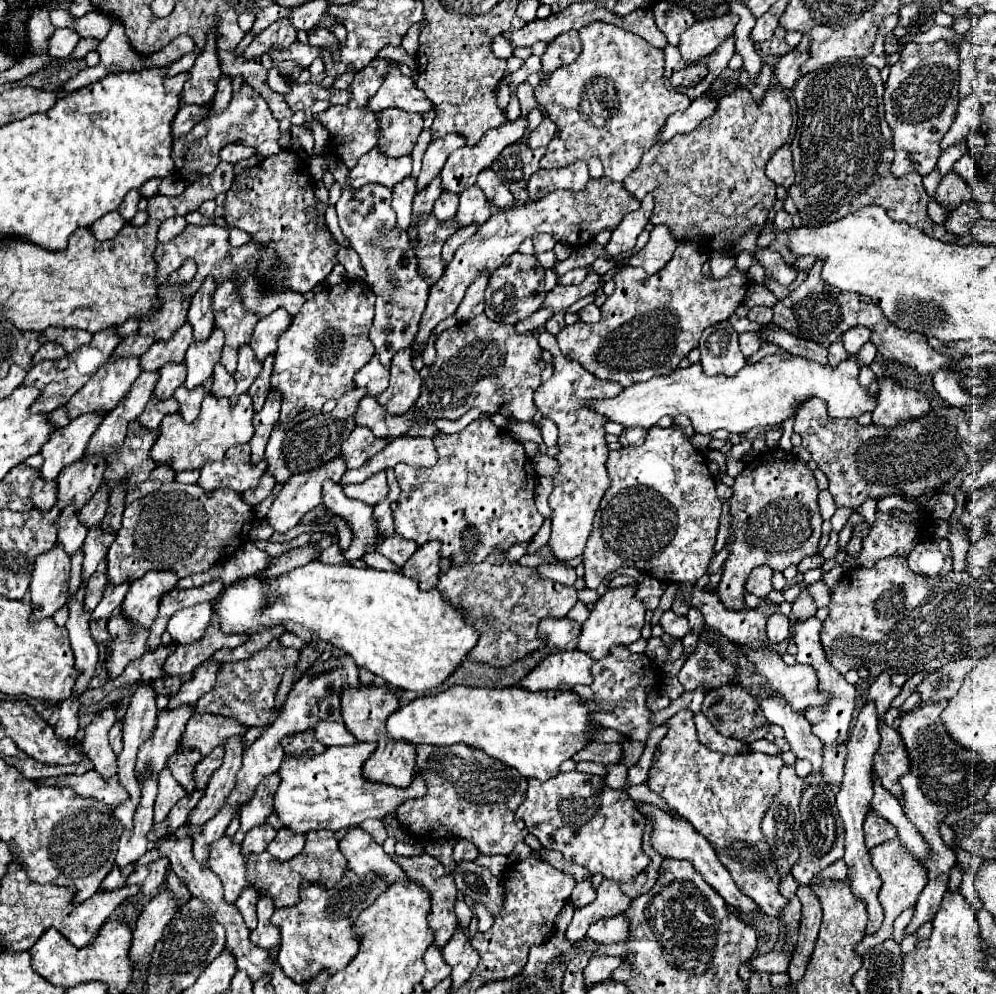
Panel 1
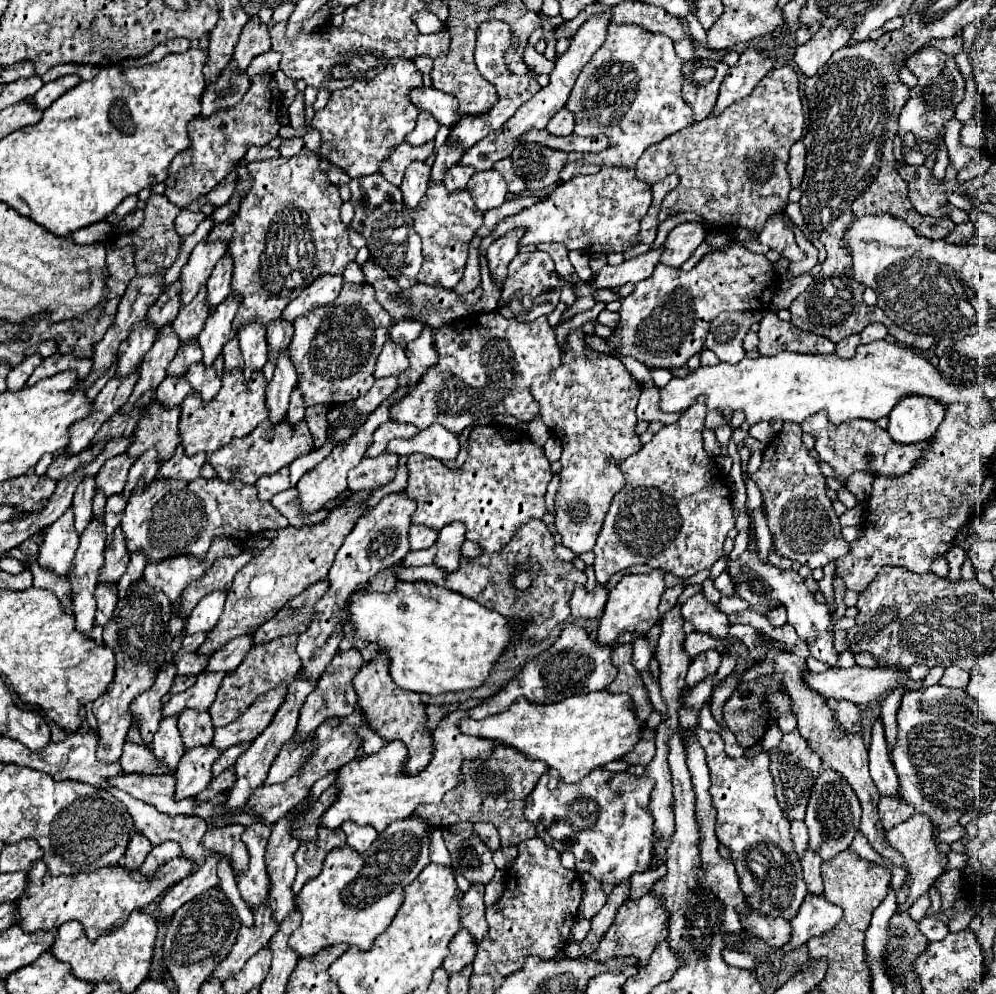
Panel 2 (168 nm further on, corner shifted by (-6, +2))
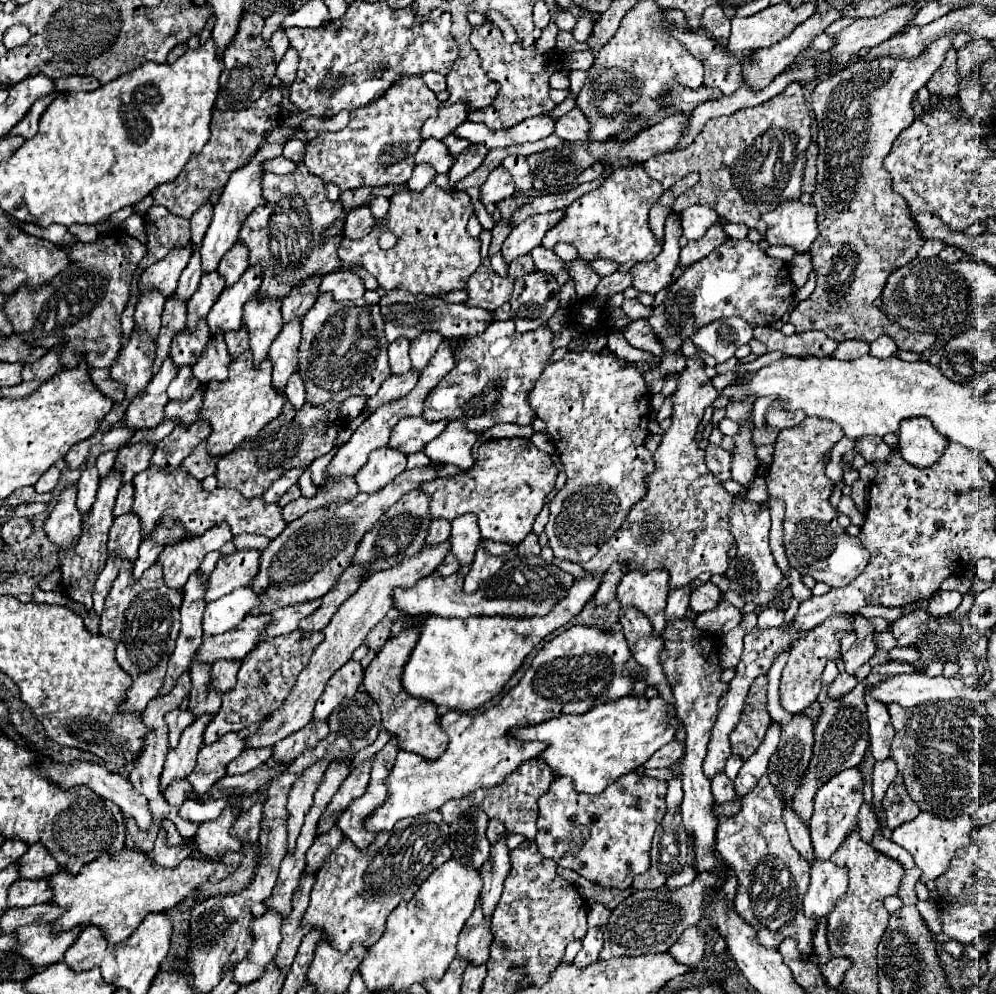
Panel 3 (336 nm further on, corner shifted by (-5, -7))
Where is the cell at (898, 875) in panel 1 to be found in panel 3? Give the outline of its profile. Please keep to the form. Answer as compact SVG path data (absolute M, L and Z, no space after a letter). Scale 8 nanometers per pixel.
M921 812L915 820L909 820L905 824L901 824L895 832L893 832L893 842L903 846L913 858L915 864L919 866L919 870L923 872L921 880L929 882L929 880L937 880L941 874L947 872L949 862L955 858L955 852L963 846L969 844L969 832L973 830L973 816L961 816L961 818L937 818L935 814L929 812Z

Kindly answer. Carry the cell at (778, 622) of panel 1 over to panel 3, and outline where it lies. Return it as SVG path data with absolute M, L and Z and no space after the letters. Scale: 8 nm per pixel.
M769 606L759 612L759 628L779 628L783 624L783 610Z

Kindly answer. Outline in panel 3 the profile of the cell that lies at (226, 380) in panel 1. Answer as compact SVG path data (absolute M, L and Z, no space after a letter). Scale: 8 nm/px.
M239 330L239 332L225 332L225 340L227 340L227 348L229 348L229 354L233 358L237 358L239 354L243 354L249 346L247 346L247 334L245 330Z

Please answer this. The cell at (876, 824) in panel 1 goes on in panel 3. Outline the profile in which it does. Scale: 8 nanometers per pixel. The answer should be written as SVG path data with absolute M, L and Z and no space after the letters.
M901 772L889 784L889 788L885 792L885 798L883 798L883 806L885 806L885 814L887 814L887 826L891 830L901 826L903 822L913 820L921 812L919 804L911 800L911 796L909 796L909 792L905 788Z

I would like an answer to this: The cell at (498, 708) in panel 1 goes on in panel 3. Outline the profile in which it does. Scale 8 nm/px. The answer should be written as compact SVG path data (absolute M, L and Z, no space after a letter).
M625 696L615 702L599 704L581 716L563 714L551 718L539 726L515 728L515 738L547 742L543 758L551 770L559 770L563 776L573 778L575 790L585 794L601 794L619 776L643 766L661 746L675 740L675 726L669 718L667 702L659 696Z

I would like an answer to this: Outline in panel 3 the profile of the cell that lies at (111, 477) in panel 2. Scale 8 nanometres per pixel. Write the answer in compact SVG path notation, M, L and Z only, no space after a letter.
M149 442L123 446L115 460L115 466L119 466L119 470L123 472L123 482L131 482L135 474L149 468L149 460L153 452L155 452L155 444L149 444Z

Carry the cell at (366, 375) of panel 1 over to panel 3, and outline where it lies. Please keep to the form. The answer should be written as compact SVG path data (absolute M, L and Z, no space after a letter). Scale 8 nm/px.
M399 338L393 344L389 344L389 366L393 374L405 374L411 368L409 360L409 340Z

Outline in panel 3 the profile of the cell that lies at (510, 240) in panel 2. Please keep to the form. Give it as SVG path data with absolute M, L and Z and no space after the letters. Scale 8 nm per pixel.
M553 210L547 214L531 216L525 222L517 224L513 232L505 238L501 248L505 262L513 262L517 256L529 254L535 246L541 246L541 240L547 234L547 230L551 230L551 226L563 220L563 216L565 216L565 210Z

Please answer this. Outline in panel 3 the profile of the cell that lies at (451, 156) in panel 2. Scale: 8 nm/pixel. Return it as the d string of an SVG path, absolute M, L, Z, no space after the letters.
M449 134L447 138L443 138L443 142L445 142L445 146L451 150L451 154L457 158L467 146L469 146L469 142L467 140L463 140L463 138L459 138L459 136L455 136L455 134Z

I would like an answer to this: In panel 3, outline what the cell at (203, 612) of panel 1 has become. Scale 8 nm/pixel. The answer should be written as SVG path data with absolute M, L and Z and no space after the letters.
M251 586L237 588L231 594L215 602L209 602L203 616L203 634L215 636L231 630L257 606L259 606L259 594Z

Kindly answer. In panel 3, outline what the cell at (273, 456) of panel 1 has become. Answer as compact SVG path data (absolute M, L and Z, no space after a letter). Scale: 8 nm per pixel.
M295 370L295 374L289 378L289 382L285 386L285 396L295 408L303 406L303 402L305 402L305 386L303 386L303 378L301 378L299 370Z

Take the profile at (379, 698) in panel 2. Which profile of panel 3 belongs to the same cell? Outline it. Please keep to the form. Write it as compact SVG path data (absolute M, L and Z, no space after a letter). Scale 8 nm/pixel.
M411 626L409 630L401 630L399 634L391 636L387 640L387 644L377 652L373 662L367 666L365 678L363 678L363 688L375 700L379 700L379 708L381 708L381 716L383 716L383 728L399 738L401 748L415 752L415 754L419 754L427 760L435 760L445 752L447 742L449 742L447 734L441 730L437 708L435 708L435 704L431 704L423 698L415 698L415 696L407 694L403 690L403 684L401 684L403 666L407 664L407 658L411 656L411 652L417 644L417 638L419 638L419 630L415 626Z

